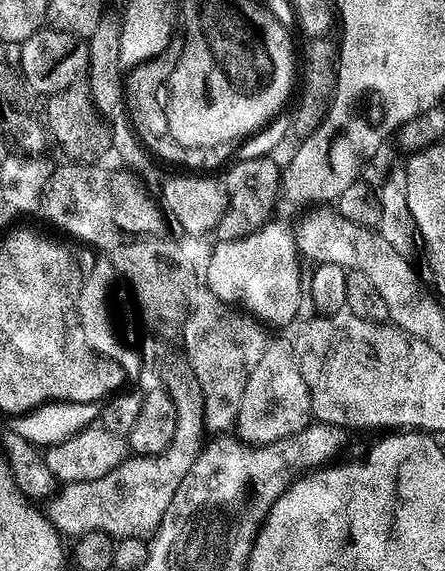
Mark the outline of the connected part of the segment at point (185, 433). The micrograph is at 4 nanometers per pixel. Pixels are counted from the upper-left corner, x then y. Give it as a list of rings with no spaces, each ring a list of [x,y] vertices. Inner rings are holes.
[[[150,337],[143,339],[140,353],[143,358],[154,360],[161,386],[172,403],[176,403],[176,432],[172,434],[172,443],[151,457],[127,456],[120,467],[108,471],[108,475],[100,475],[100,479],[63,484],[48,503],[49,519],[63,538],[77,539],[92,531],[104,531],[115,539],[153,537],[164,519],[164,511],[168,511],[168,503],[172,503],[172,495],[176,495],[176,487],[180,487],[184,475],[192,471],[192,463],[202,453],[208,430],[200,381],[185,356],[170,355],[166,346],[169,344]]]

